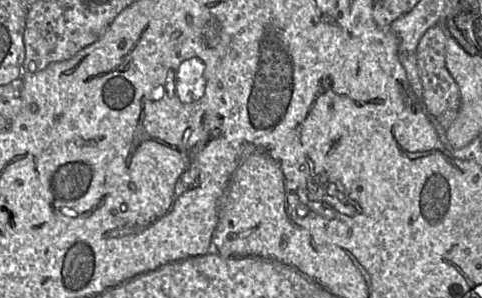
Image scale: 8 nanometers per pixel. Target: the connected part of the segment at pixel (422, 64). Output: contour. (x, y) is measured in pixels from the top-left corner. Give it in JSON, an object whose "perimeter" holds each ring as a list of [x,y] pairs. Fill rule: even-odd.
{"perimeter":[[[441,24],[429,28],[416,49],[416,64],[422,85],[422,98],[427,111],[446,131],[454,122],[460,108],[460,91],[446,68],[446,35]]]}

